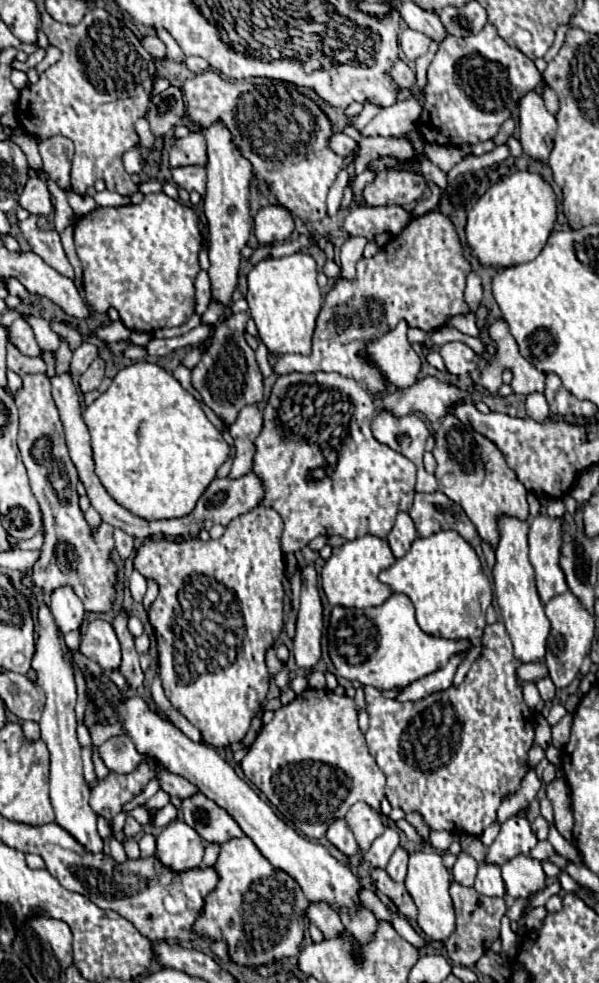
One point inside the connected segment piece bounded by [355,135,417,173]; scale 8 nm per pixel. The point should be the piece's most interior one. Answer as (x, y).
(400, 148)

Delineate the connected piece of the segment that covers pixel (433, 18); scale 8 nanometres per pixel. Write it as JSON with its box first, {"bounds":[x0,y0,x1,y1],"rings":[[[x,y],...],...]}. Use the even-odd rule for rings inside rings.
{"bounds":[399,1,447,39],"rings":[[[405,1],[401,5],[399,13],[401,13],[401,19],[407,23],[407,27],[411,27],[415,31],[423,31],[431,39],[443,39],[447,35],[441,21],[439,21],[439,17],[435,13],[431,13],[431,11],[421,9],[413,1]]]}

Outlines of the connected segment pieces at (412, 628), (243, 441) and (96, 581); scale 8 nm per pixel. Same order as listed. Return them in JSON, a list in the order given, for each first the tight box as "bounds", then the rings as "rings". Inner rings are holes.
[{"bounds":[327,593,471,689],"rings":[[[393,593],[379,607],[359,611],[359,623],[355,609],[333,607],[327,637],[329,657],[337,673],[349,681],[359,681],[361,685],[373,685],[375,689],[403,689],[409,683],[443,669],[453,655],[467,655],[471,649],[469,639],[451,641],[421,631],[415,621],[413,603],[403,593]]]},{"bounds":[229,405,263,477],"rings":[[[257,405],[245,407],[237,421],[229,427],[231,437],[235,439],[235,459],[231,467],[231,477],[243,477],[253,469],[253,457],[255,457],[255,437],[263,429],[263,415],[257,409]]]},{"bounds":[13,373,115,611],"rings":[[[45,373],[25,375],[21,389],[13,395],[15,403],[19,407],[19,449],[23,455],[25,469],[29,473],[31,489],[41,505],[43,511],[43,531],[45,531],[45,543],[41,549],[41,557],[33,567],[33,581],[43,587],[45,591],[55,591],[61,585],[75,587],[75,593],[83,599],[87,611],[109,611],[115,599],[115,565],[109,561],[109,553],[113,549],[113,527],[107,523],[101,523],[99,531],[95,535],[89,533],[89,525],[79,509],[79,497],[75,491],[75,465],[69,457],[67,445],[65,445],[65,433],[63,425],[55,407],[55,401],[51,397],[51,383]]]}]

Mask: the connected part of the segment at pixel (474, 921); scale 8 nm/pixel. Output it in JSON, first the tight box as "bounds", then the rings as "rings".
{"bounds":[445,881,507,967],"rings":[[[457,881],[451,883],[451,899],[455,905],[457,915],[457,929],[451,935],[451,939],[445,941],[447,955],[453,963],[473,967],[475,961],[491,947],[491,943],[499,937],[499,921],[507,911],[507,905],[501,897],[487,897],[477,893],[473,887],[465,887]]]}

